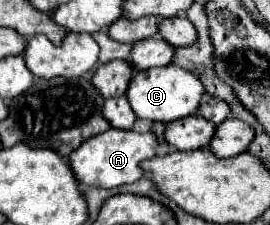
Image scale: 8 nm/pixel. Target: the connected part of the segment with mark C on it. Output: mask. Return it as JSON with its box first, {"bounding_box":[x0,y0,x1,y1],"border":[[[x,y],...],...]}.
{"bounding_box":[125,65,205,123],"border":[[[165,65],[165,67],[147,69],[147,71],[137,71],[125,95],[139,119],[169,123],[169,121],[193,115],[199,107],[203,93],[205,93],[203,85],[195,75],[191,75],[191,71],[183,71],[181,67],[175,67],[175,65]]]}

